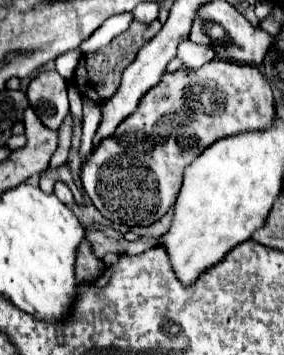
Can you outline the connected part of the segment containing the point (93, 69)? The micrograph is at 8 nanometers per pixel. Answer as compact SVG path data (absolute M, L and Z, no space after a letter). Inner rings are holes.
M155 20L151 24L143 24L143 22L133 22L131 28L123 34L119 34L109 46L101 48L99 52L93 52L93 54L87 54L83 56L83 62L85 62L85 70L87 70L87 76L89 76L89 86L87 86L87 92L83 92L85 96L89 96L91 100L95 102L105 102L107 98L111 98L115 94L115 88L119 86L119 80L123 76L123 70L135 60L137 52L161 30L161 22Z

